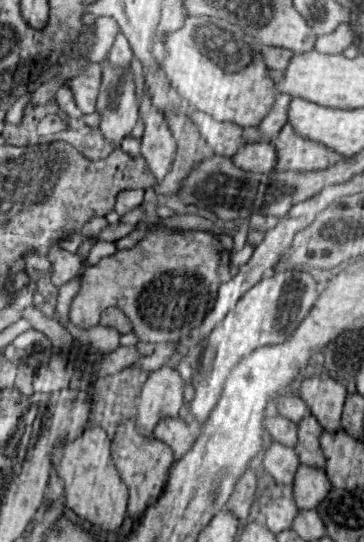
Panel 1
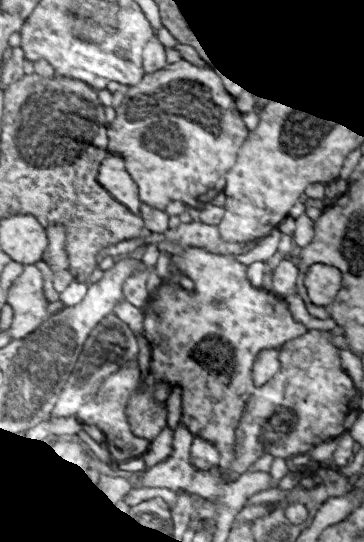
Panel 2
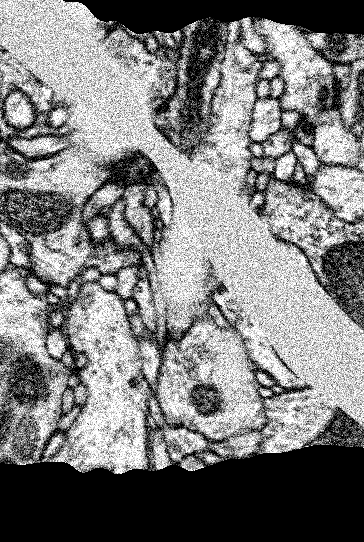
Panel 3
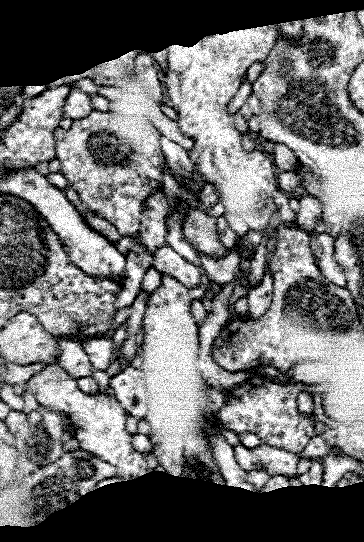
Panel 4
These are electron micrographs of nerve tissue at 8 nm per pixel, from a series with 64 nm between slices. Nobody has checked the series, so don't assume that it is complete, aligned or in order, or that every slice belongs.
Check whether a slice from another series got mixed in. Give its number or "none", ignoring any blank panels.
1

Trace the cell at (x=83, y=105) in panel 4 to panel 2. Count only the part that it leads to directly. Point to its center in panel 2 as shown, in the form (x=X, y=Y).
(x=154, y=58)

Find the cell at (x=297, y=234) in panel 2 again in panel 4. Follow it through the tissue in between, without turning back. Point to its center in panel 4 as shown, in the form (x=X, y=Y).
(x=285, y=159)

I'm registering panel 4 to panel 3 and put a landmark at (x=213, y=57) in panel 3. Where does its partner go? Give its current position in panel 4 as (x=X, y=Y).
(x=189, y=451)

